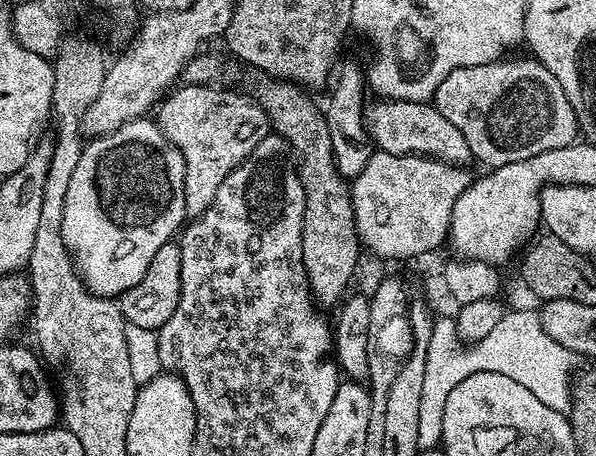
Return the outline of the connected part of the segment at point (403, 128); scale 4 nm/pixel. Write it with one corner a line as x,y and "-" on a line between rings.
398,99
373,102
366,106
365,122
376,150
392,155
424,155
454,165
465,165
473,159
463,133
459,133
459,129
455,129
455,125
451,125
451,121
447,121
432,102
412,103

